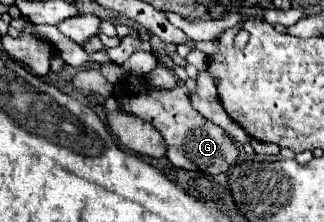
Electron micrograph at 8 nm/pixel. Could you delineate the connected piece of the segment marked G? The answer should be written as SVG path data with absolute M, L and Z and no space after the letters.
M176 86L172 90L144 90L144 92L132 92L128 94L126 88L122 88L116 94L116 100L120 102L120 110L128 112L144 122L150 122L164 138L166 142L166 158L172 166L184 168L184 170L200 170L208 174L220 174L228 172L232 164L238 160L238 148L230 140L230 136L216 126L214 122L200 116L188 100L188 88Z

